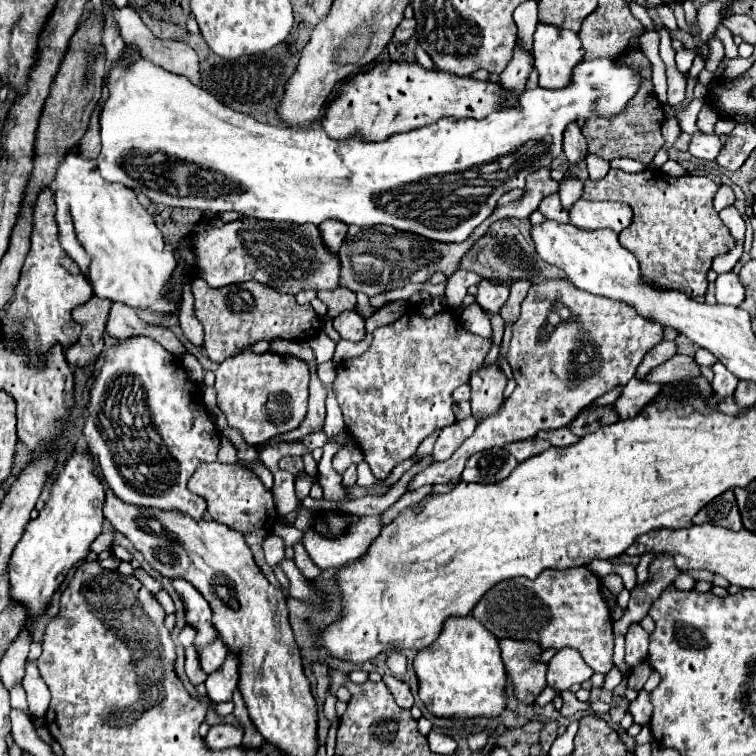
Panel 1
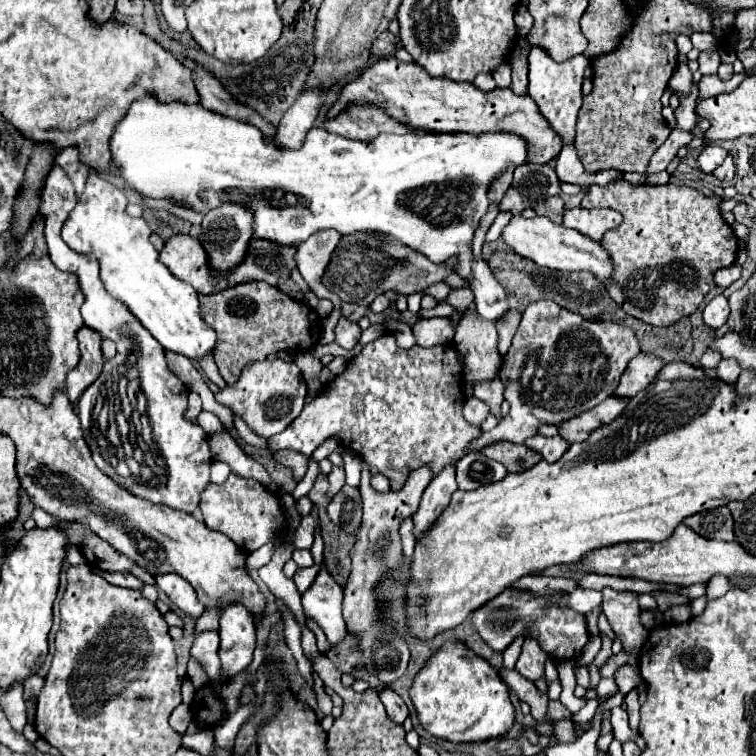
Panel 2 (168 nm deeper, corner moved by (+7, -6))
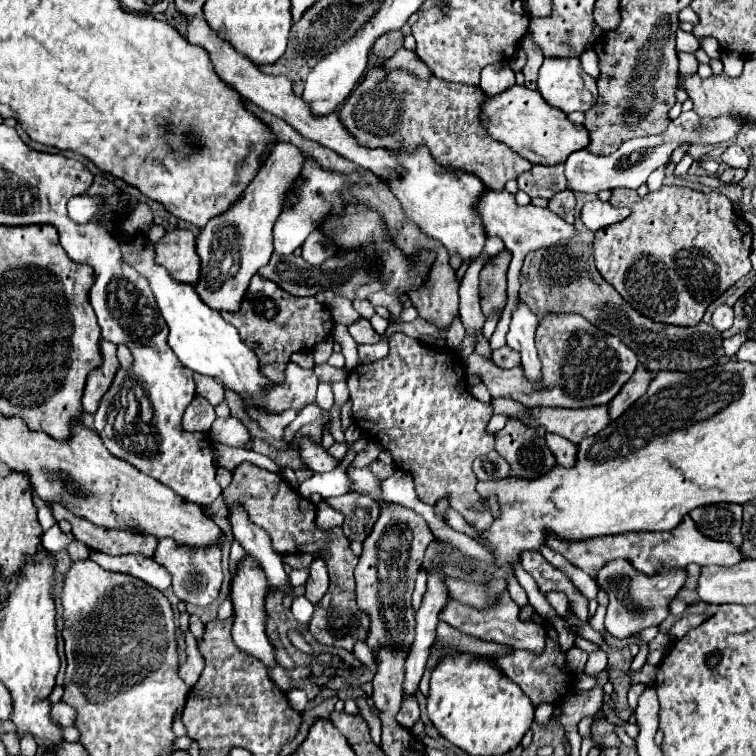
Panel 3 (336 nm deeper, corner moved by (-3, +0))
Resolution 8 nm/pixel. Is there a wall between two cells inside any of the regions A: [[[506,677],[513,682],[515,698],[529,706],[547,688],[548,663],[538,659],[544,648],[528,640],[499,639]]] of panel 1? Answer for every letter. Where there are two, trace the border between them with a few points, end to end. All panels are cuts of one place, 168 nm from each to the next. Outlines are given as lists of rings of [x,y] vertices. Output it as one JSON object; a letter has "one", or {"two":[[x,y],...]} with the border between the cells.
{"A":"one"}

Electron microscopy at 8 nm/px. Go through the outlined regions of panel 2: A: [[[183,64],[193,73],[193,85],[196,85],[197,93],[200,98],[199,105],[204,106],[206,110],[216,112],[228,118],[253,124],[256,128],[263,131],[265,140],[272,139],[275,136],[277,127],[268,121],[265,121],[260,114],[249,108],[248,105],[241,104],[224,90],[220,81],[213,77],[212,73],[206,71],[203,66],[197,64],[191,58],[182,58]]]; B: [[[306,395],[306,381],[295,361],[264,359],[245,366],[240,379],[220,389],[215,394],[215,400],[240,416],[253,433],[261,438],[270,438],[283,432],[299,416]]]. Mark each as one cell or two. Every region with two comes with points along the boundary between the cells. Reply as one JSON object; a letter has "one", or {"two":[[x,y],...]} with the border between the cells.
{"A":"one","B":"one"}

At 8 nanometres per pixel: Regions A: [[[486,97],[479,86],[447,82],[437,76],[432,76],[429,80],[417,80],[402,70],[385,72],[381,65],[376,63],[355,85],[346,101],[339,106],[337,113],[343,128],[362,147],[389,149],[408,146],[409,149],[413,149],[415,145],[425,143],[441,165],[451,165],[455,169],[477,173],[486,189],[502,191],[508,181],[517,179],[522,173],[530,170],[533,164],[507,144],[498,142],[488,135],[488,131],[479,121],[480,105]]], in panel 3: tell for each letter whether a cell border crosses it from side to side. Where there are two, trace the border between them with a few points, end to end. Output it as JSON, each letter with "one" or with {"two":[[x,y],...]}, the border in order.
{"A":"one"}

